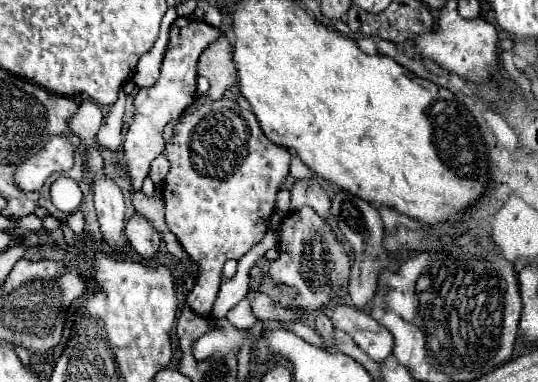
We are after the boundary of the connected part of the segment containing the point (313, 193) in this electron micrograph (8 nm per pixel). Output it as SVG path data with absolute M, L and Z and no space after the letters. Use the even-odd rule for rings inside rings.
M318 176L312 178L302 178L294 184L292 188L292 202L290 202L290 212L292 210L300 210L302 206L310 206L314 208L320 216L326 216L328 208L330 208L330 200L326 196L326 188L324 188L324 180L320 180Z

